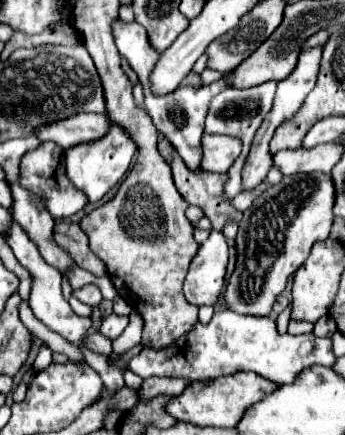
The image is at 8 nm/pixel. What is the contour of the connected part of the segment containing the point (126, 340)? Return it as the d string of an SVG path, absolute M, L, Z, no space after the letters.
M136 308L130 312L130 324L126 326L126 330L114 340L114 352L116 354L124 354L128 352L132 346L136 346L140 342L140 328L144 326L144 322L140 320L140 314L136 312Z

